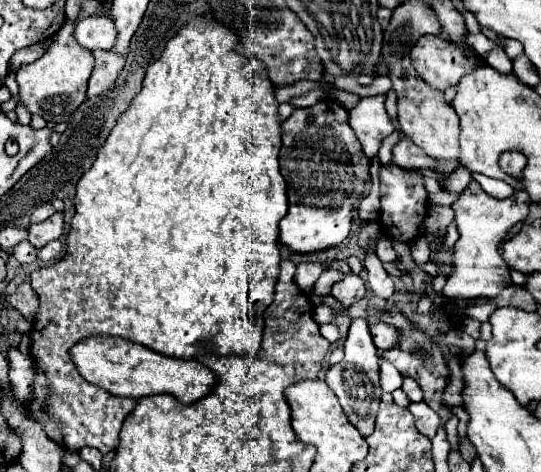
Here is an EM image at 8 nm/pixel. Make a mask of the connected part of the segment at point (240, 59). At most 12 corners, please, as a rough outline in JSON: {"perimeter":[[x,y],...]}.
{"perimeter":[[194,17],[32,271],[28,417],[118,447],[70,349],[254,355],[288,211],[264,63]]}

